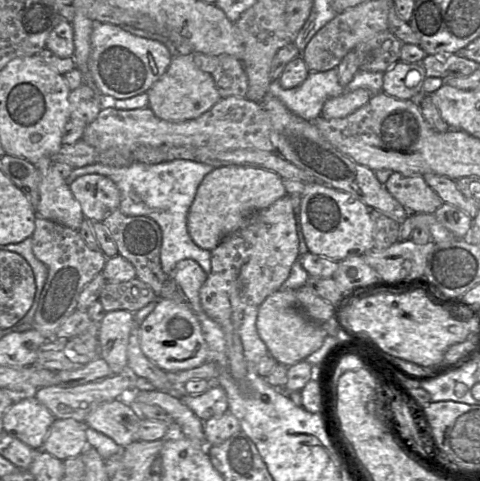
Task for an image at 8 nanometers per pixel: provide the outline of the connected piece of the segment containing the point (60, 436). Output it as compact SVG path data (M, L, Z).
M55 419L42 449L61 461L78 457L88 446L86 428L84 422Z

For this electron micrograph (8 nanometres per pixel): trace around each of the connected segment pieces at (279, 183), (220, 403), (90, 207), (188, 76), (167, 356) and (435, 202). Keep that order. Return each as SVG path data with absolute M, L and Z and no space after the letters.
M251 166L215 168L202 180L187 215L187 229L196 245L212 251L227 236L239 230L256 212L265 209L284 197L287 191L283 179L273 171Z
M211 384L209 389L201 394L188 395L183 393L179 394L178 397L203 423L228 411L226 393L218 384Z
M87 174L78 177L69 188L90 221L103 222L120 206L120 191L107 176Z
M193 54L173 56L167 71L147 93L149 107L154 114L171 122L195 119L210 110L221 99L212 76L195 64Z
M159 299L153 311L139 327L143 354L157 367L168 372L196 368L210 359L202 327L188 304L178 304L170 299Z
M394 172L384 185L409 213L434 214L443 204L423 176L405 176Z

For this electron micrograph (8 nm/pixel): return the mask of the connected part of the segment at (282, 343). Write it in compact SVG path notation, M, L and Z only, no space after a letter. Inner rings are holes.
M278 290L269 295L259 306L257 332L268 352L282 365L290 367L317 351L328 333L325 327L309 319L299 307L295 290Z

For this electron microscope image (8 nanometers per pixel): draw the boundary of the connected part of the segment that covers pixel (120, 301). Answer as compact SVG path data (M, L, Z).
M136 277L127 282L106 283L98 300L106 313L117 310L136 313L156 297L152 288Z

